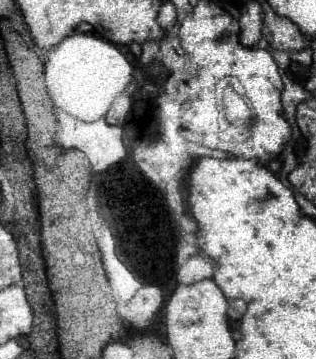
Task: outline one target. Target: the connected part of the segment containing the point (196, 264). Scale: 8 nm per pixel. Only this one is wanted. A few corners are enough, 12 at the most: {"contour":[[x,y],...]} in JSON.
{"contour":[[197,253],[179,267],[177,281],[211,277],[215,263]]}

